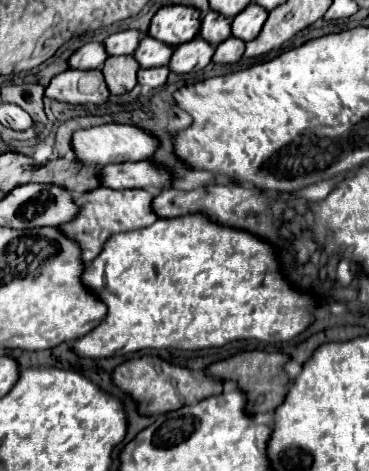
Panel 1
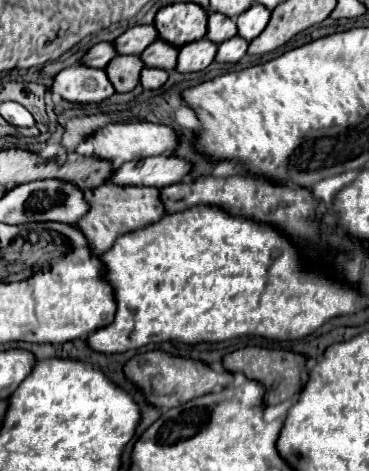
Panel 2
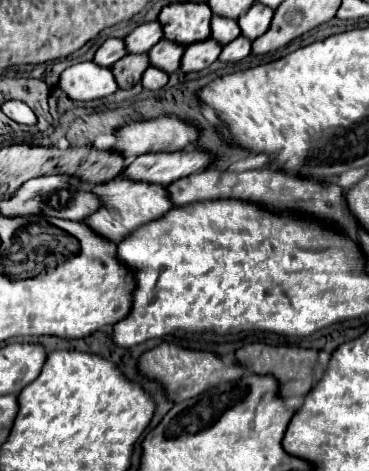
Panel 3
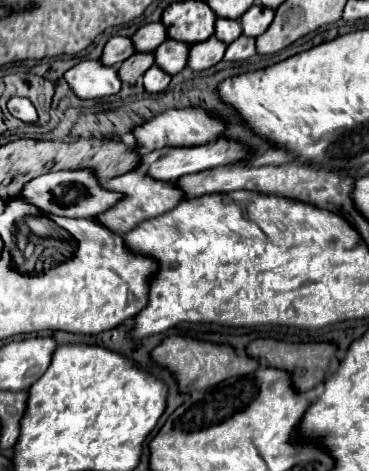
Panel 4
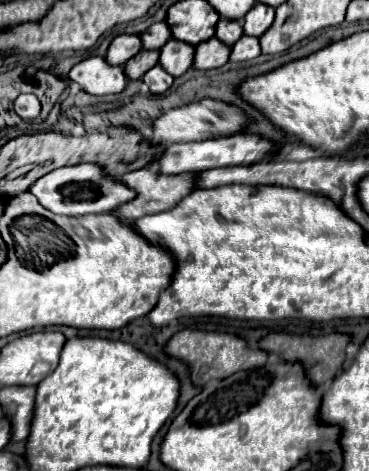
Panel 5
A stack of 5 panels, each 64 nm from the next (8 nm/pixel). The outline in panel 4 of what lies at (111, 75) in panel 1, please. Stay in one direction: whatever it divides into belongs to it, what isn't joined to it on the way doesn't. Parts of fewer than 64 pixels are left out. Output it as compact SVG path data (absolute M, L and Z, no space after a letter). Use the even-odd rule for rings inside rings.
M138 52L122 62L122 66L118 70L120 80L124 80L128 84L136 84L150 66L154 66L154 54L140 54Z

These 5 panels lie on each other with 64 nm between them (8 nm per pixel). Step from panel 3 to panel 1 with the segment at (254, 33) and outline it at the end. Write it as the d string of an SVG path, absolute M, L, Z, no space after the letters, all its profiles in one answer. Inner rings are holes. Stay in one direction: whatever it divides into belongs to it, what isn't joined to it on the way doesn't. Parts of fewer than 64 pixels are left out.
M258 4L246 6L246 8L232 20L232 36L240 38L240 40L244 40L244 42L254 40L254 38L260 34L260 30L262 30L266 18L268 18L268 12L266 12L264 8L260 8Z

